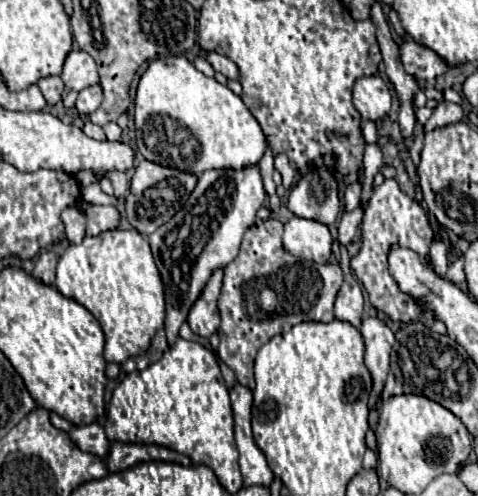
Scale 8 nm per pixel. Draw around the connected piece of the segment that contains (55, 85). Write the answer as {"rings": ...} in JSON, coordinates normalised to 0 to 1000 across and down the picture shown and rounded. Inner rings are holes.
{"rings":[[[92,155],[79,163],[79,175],[84,175],[100,212],[117,212],[126,204],[130,183],[134,183],[134,167],[126,155]]]}

